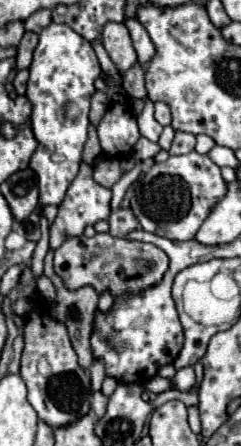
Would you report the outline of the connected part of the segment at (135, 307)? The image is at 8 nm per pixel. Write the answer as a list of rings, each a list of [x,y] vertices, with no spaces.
[[[132,230],[128,240],[140,240],[140,242],[150,242],[158,246],[160,250],[166,252],[170,266],[160,280],[160,284],[140,290],[140,292],[124,292],[114,298],[114,304],[108,312],[96,310],[94,318],[94,330],[90,336],[92,344],[92,354],[94,360],[104,362],[106,376],[116,378],[118,382],[136,382],[136,384],[146,384],[152,376],[158,374],[158,370],[164,364],[170,364],[176,360],[184,346],[184,330],[174,306],[174,300],[170,296],[170,288],[174,282],[174,276],[192,264],[210,260],[214,254],[214,246],[202,246],[198,240],[188,240],[188,242],[178,242],[170,238],[162,238],[156,234],[150,234],[146,230]]]

